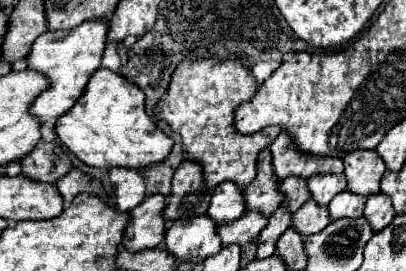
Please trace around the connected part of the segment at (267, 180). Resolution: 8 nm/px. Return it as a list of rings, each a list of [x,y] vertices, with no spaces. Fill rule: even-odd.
[[[270,149],[260,151],[258,155],[258,175],[256,179],[244,189],[244,203],[246,211],[258,211],[264,217],[272,215],[276,207],[282,203],[280,191],[276,183],[272,183],[272,155]]]

